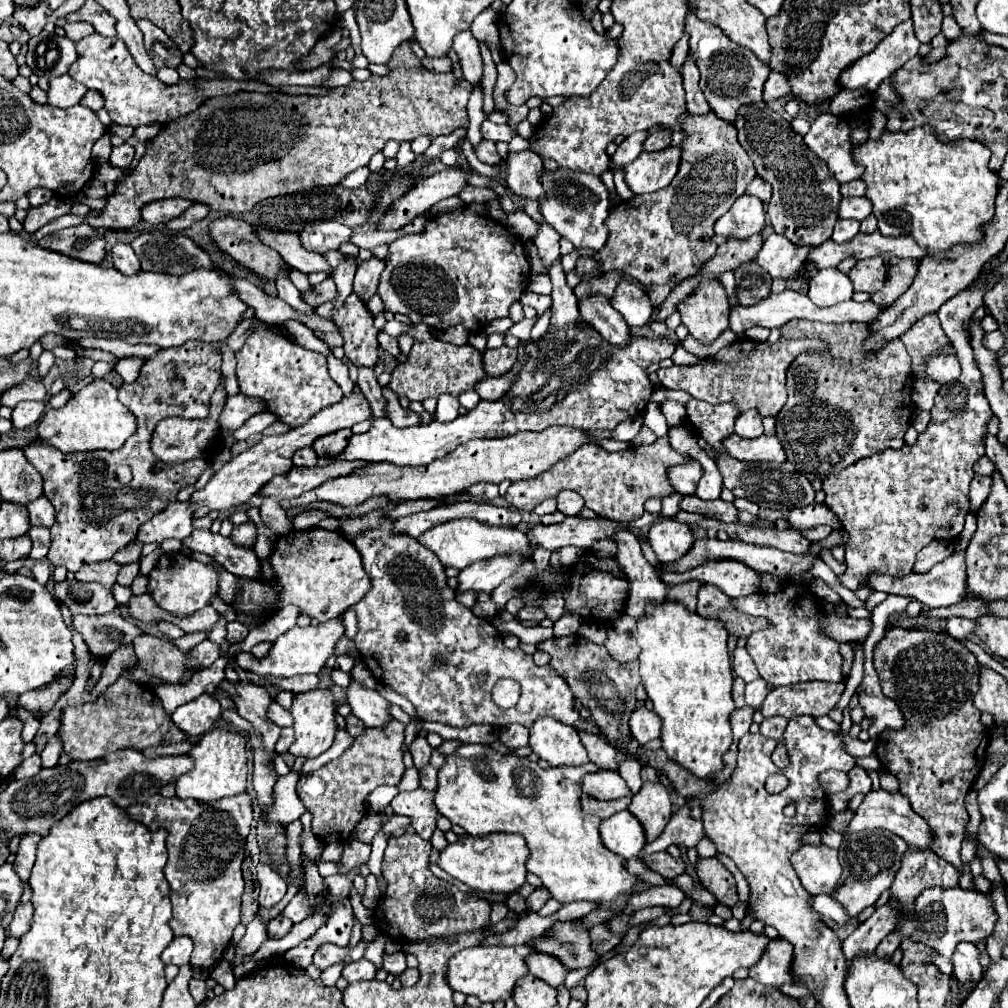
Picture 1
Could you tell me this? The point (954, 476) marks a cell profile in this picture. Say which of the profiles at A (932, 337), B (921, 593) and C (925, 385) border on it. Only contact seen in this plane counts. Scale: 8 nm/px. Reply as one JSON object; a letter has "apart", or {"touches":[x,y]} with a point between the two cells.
{"A":{"touches":[943,329]},"B":{"touches":[885,572]},"C":{"touches":[934,397]}}

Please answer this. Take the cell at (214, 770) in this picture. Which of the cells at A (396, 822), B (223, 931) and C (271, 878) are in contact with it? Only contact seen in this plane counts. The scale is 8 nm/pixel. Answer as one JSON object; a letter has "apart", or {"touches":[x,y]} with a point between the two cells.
{"A":"apart","B":{"touches":[208,802]},"C":"apart"}

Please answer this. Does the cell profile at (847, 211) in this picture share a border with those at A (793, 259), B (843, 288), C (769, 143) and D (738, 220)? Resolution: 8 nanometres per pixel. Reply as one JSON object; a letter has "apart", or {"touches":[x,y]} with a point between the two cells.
{"A":"apart","B":"apart","C":{"touches":[838,208]},"D":"apart"}

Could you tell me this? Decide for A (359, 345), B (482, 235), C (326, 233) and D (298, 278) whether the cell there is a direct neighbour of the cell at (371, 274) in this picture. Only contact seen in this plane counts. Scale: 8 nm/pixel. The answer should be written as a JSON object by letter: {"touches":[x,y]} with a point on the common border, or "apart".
{"A":{"touches":[359,296]},"B":{"touches":[380,275]},"C":"apart","D":"apart"}

